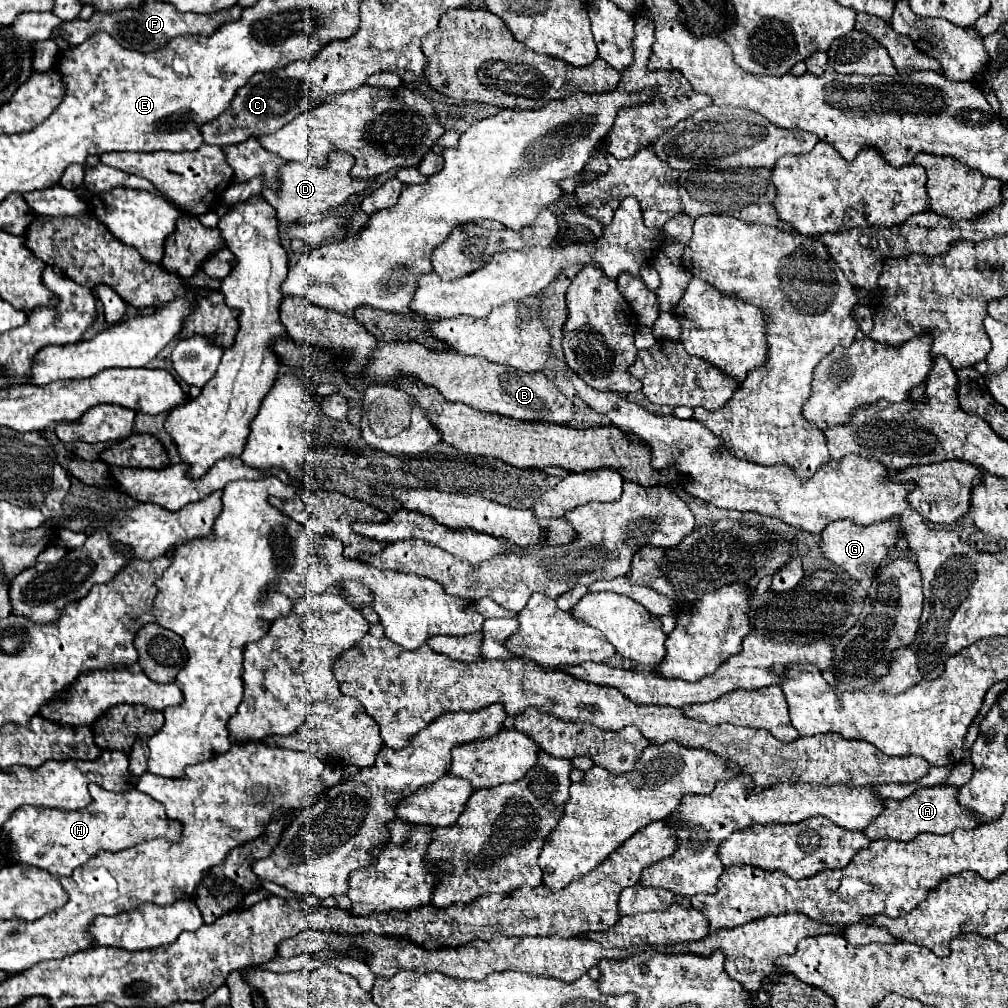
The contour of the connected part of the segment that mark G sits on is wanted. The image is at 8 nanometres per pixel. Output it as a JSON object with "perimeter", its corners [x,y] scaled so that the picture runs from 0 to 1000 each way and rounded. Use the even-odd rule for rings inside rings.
{"perimeter":[[[884,512],[880,516],[868,518],[862,522],[846,520],[844,516],[832,516],[832,518],[822,520],[822,524],[818,524],[816,536],[814,536],[814,546],[826,562],[832,562],[834,565],[838,565],[846,575],[860,577],[862,573],[866,573],[866,569],[874,562],[874,556],[880,552],[882,544],[886,544],[890,540],[894,528],[896,528],[896,524],[892,518],[892,512]]]}

